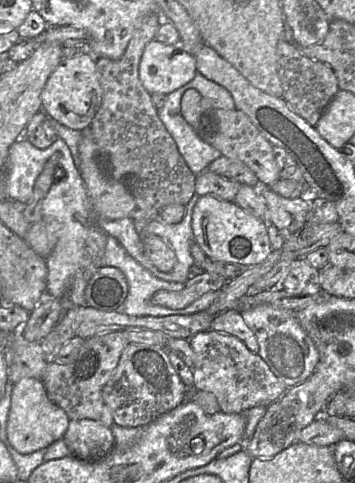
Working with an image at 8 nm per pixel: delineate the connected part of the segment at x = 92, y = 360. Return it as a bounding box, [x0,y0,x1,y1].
[41,331,129,429]

